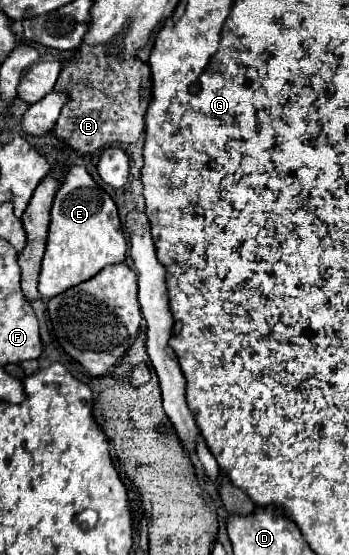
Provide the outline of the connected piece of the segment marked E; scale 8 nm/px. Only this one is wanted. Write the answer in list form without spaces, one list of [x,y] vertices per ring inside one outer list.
[[[71,165],[51,209],[47,251],[39,275],[41,297],[51,299],[69,287],[91,279],[105,265],[123,263],[125,253],[127,241],[113,199],[91,179],[85,167]]]

